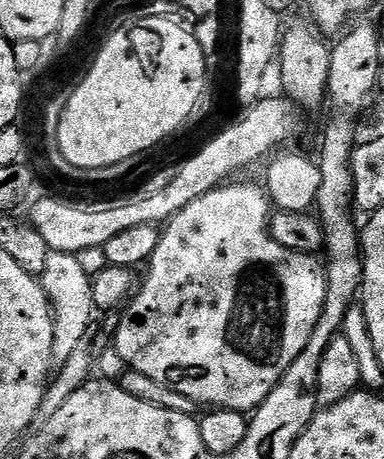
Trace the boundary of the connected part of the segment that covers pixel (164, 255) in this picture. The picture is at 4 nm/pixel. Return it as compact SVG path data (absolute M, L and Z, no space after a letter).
M239 180L222 184L217 189L199 196L199 200L191 200L187 208L183 208L175 217L164 223L159 248L155 248L155 252L149 257L147 269L144 271L146 272L145 283L142 286L140 283L139 289L124 307L125 315L122 316L121 322L116 323L113 346L118 356L126 362L124 365L128 369L143 372L143 376L151 376L151 380L159 380L159 384L175 392L183 392L183 396L187 396L192 402L202 407L253 412L281 383L281 378L287 372L287 368L291 368L291 360L295 360L295 356L299 356L299 352L307 348L307 340L311 340L311 332L315 332L315 324L319 324L319 316L323 312L323 302L327 296L327 280L324 265L314 255L288 250L283 248L283 244L273 239L271 203L268 193L260 185L257 187L249 182L235 181Z

